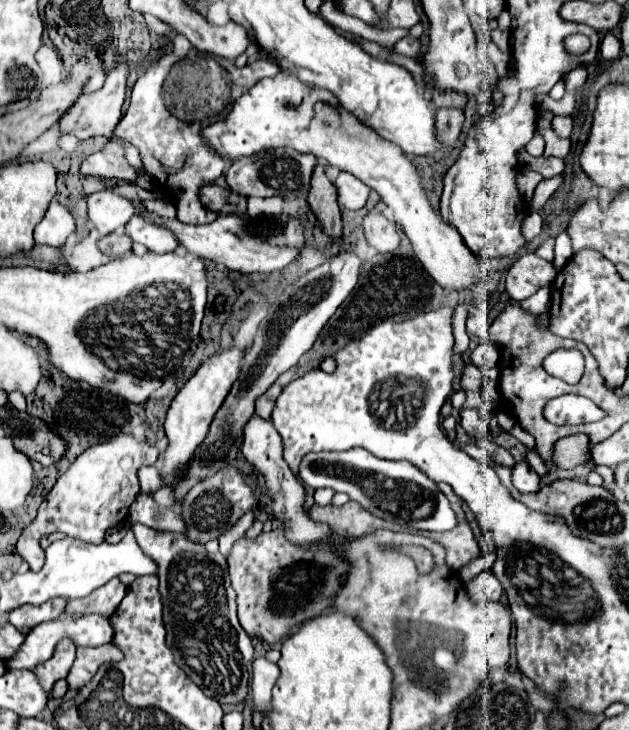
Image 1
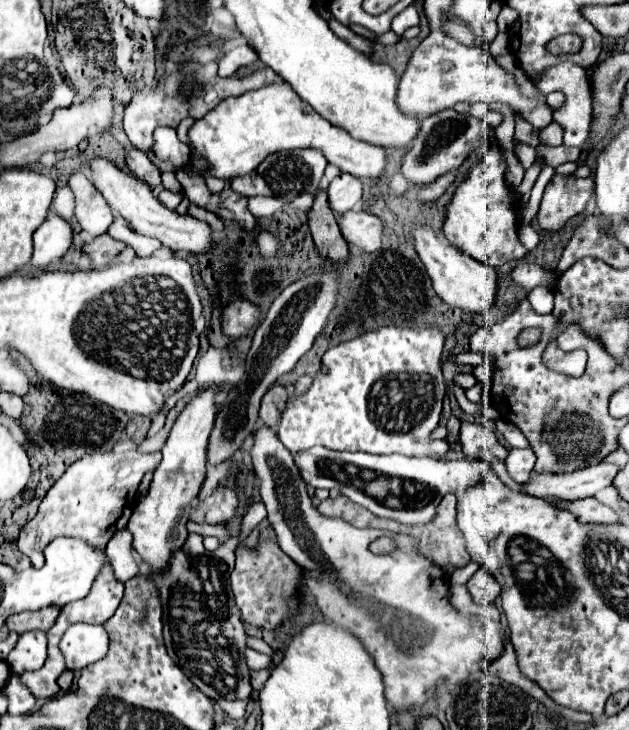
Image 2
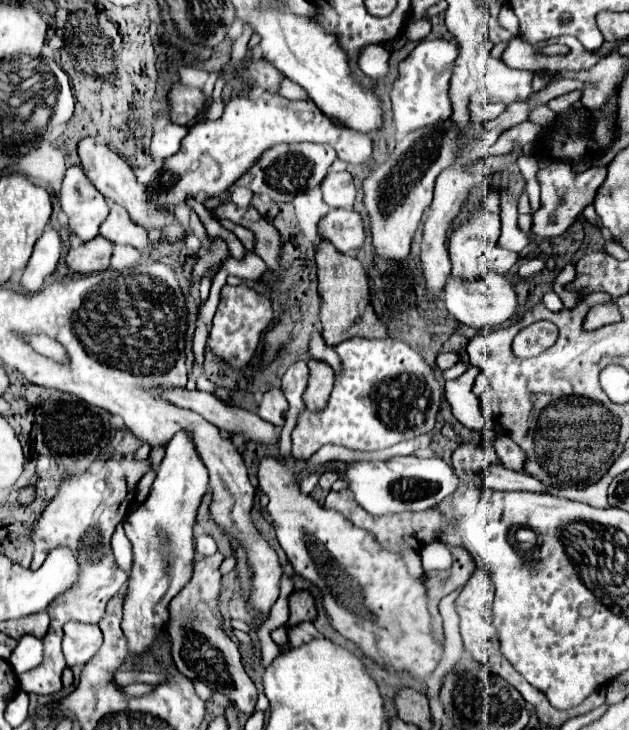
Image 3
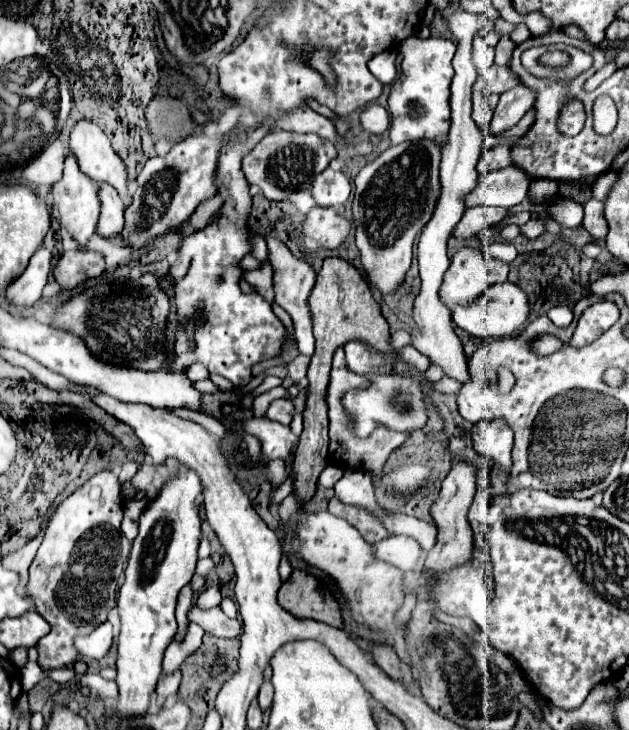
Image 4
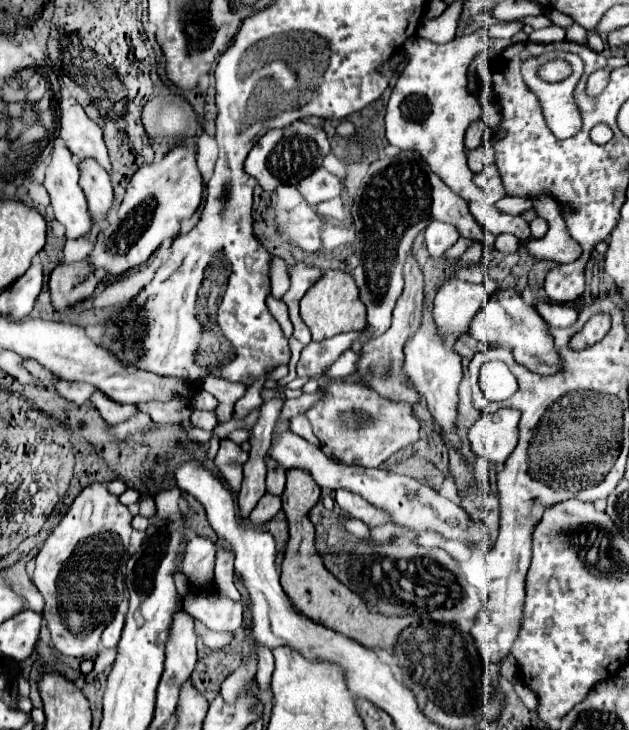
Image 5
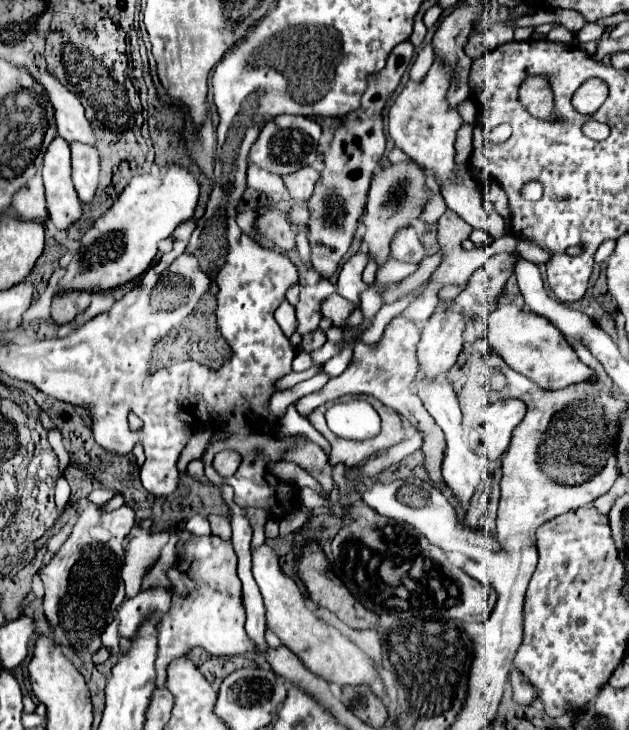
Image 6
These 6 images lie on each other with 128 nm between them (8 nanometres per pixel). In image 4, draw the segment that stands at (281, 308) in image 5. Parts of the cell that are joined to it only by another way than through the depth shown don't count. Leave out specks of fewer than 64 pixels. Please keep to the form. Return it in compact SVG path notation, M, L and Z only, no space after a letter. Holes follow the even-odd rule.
M268 262L262 264L262 268L258 270L250 270L246 274L246 280L256 286L256 290L264 296L266 302L274 302L274 290L272 290L272 266Z

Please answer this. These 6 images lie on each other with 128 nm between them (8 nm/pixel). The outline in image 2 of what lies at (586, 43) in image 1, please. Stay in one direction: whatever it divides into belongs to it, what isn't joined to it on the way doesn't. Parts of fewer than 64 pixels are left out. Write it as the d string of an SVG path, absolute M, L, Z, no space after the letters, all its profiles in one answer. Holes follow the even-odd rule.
M564 34L548 42L548 52L552 54L568 54L568 52L578 52L582 38L576 34Z

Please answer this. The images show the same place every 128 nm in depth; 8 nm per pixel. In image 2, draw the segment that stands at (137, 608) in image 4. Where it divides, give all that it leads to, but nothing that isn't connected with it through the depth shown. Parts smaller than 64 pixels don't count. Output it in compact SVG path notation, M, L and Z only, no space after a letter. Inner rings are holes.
M214 390L200 392L182 414L176 418L172 432L162 448L162 462L154 472L154 480L146 498L134 508L126 530L132 534L132 548L142 558L144 564L150 566L152 574L160 574L160 568L168 564L168 556L176 552L176 548L184 546L188 538L186 524L190 520L190 504L198 496L200 486L206 478L206 444L214 424L216 408L214 408Z

